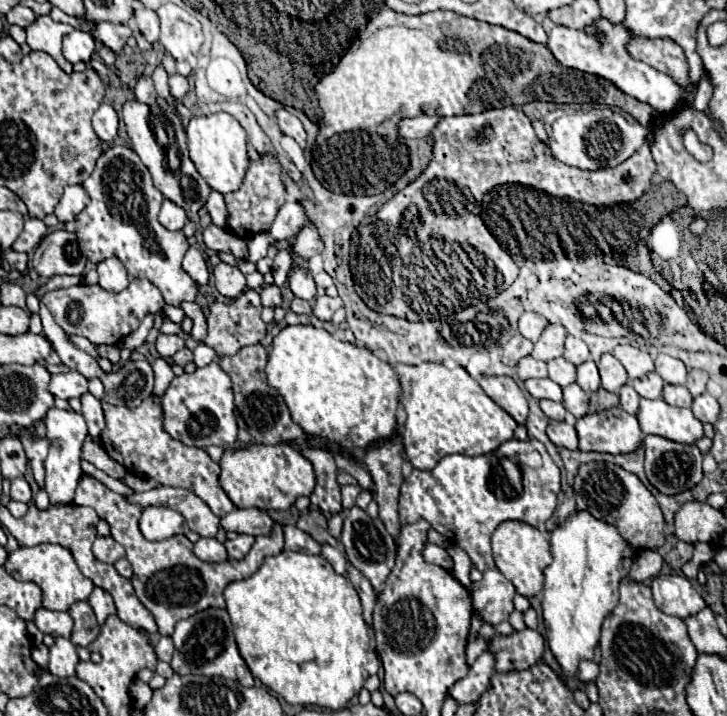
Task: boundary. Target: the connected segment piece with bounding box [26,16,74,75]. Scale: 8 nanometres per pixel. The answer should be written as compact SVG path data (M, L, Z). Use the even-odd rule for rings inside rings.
M39 16L28 29L28 45L32 51L48 53L64 73L72 73L72 63L68 63L62 54L62 39L74 28L65 23L56 22L49 16Z

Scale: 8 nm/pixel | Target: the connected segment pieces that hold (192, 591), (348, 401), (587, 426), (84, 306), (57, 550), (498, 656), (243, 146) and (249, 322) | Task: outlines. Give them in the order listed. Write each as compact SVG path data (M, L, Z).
M86 473L80 477L74 503L92 507L100 515L100 519L108 521L112 537L126 549L126 559L132 563L132 569L134 569L132 585L136 589L136 595L140 599L140 603L154 615L158 633L166 635L166 637L172 635L174 625L180 619L188 619L208 607L224 609L226 607L224 595L222 595L224 589L232 581L248 579L250 575L254 575L268 555L278 555L282 551L282 543L284 543L282 525L276 523L272 537L258 537L258 541L254 543L254 547L250 549L250 553L244 559L206 563L194 555L194 545L184 535L176 535L176 537L156 541L156 543L144 539L144 535L140 533L140 527L138 527L142 507L136 507L136 503L128 503L128 499L124 499L124 495L110 491L108 487L104 487L100 481L96 481L94 477L90 477Z
M288 325L272 341L268 365L266 365L268 383L278 389L284 397L292 419L310 435L322 437L338 443L344 449L368 449L378 441L394 439L400 431L396 417L400 403L400 379L396 371L386 363L374 357L366 347L358 347L348 341L332 337L324 329L312 325Z
M612 407L596 415L584 415L576 423L576 431L580 451L622 455L638 451L644 441L638 419L620 407Z
M132 279L130 285L120 293L106 291L100 285L76 285L68 289L56 289L48 291L42 301L50 309L54 321L68 335L86 337L94 345L118 345L126 335L138 329L148 313L156 313L166 305L160 291L148 279Z
M44 543L36 547L18 547L10 553L4 569L18 581L36 583L42 589L42 605L50 611L68 611L72 603L88 601L94 591L94 583L80 573L72 553L66 547Z
M524 629L512 635L496 637L488 643L494 653L496 671L522 671L540 661L544 653L544 639L538 631Z
M212 113L204 117L192 117L186 127L186 135L190 159L194 161L198 173L206 179L206 183L222 195L238 191L240 183L244 181L244 171L248 171L250 163L248 135L244 127L240 127L240 123L228 113Z
M246 289L240 297L230 303L214 303L208 313L208 335L204 343L212 347L218 355L234 355L246 345L256 345L266 337L266 323L260 319L262 303L254 289Z

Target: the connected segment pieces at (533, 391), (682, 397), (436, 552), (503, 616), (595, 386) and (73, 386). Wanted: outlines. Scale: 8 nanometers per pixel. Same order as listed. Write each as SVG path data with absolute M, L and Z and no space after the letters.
M528 379L528 381L524 381L524 387L538 401L540 399L550 399L550 401L562 403L562 389L552 379Z
M666 385L664 387L664 401L668 405L674 405L674 407L690 407L692 405L692 395L682 385Z
M428 543L428 545L424 547L424 559L426 559L428 563L434 563L434 565L444 567L446 571L452 571L452 569L454 569L452 557L446 553L446 549L442 549L442 547L438 547L438 545Z
M498 569L484 571L484 577L480 581L472 581L468 591L474 611L480 613L484 623L498 625L506 621L514 611L512 601L516 595L516 587Z
M586 361L578 367L578 377L576 377L576 383L586 391L586 393L592 393L592 391L598 391L600 389L600 375L598 375L598 367L594 361Z
M78 371L52 375L52 379L50 379L50 393L54 397L62 397L62 399L82 397L84 393L88 393L88 379L84 375L80 375Z

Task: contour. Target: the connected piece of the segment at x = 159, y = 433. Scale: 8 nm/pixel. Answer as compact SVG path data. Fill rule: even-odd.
M152 395L152 397L144 399L140 407L134 407L134 409L116 407L116 405L108 405L108 403L102 403L102 407L104 407L104 415L106 415L106 429L102 433L102 447L106 449L106 453L112 459L122 463L128 471L138 473L138 475L148 475L162 485L192 489L220 517L234 511L234 503L222 491L220 481L218 481L220 479L220 465L214 463L204 449L188 447L188 445L172 439L164 431L160 397ZM198 467L200 467L200 483L196 483Z

